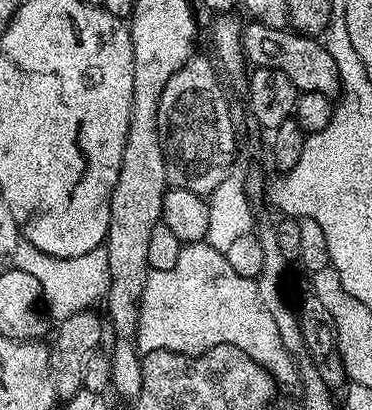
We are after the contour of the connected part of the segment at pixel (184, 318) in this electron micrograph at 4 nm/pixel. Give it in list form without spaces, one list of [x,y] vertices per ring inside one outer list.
[[[207,242],[185,244],[181,250],[181,258],[177,258],[177,266],[173,266],[173,270],[161,270],[160,272],[151,272],[148,275],[145,288],[139,299],[139,325],[133,337],[138,351],[146,354],[157,350],[165,350],[166,352],[176,352],[182,356],[200,356],[201,353],[213,346],[228,344],[229,346],[237,346],[237,350],[245,350],[245,354],[249,354],[249,358],[253,358],[253,362],[260,364],[280,385],[296,383],[299,380],[296,357],[291,356],[289,350],[285,350],[285,342],[281,342],[281,334],[277,331],[277,322],[273,322],[269,310],[265,310],[265,306],[261,302],[258,283],[249,278],[241,278],[241,274],[237,274],[233,271],[233,266],[229,266],[226,255],[222,251],[211,252],[209,245],[210,243]]]

